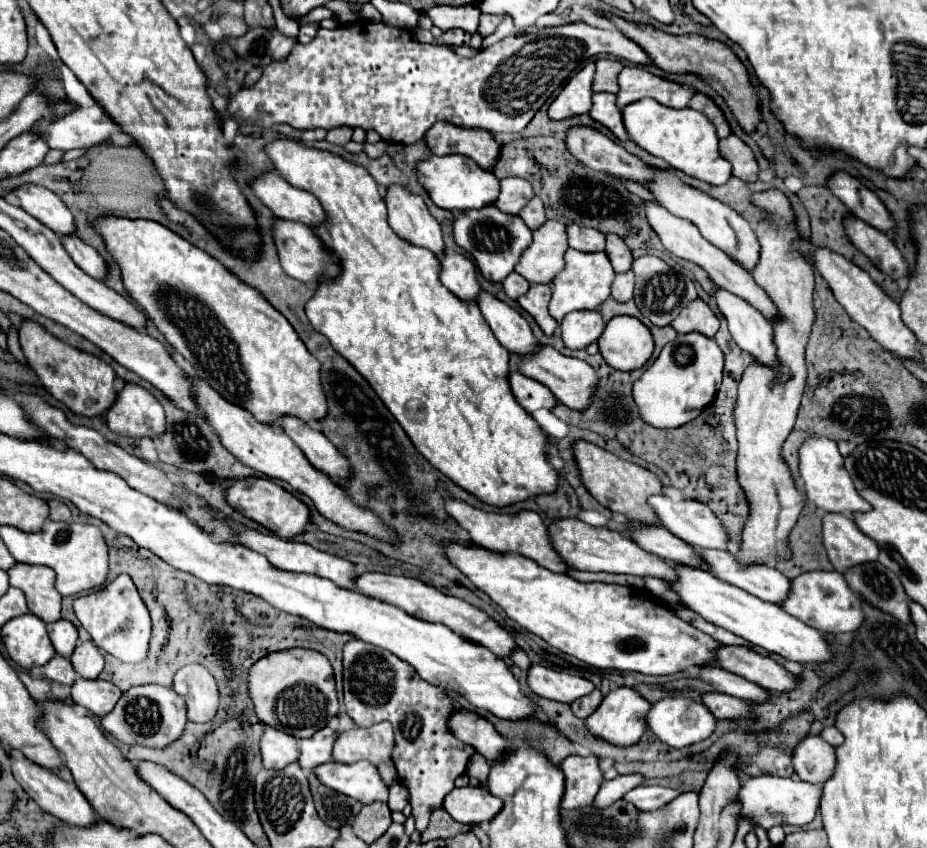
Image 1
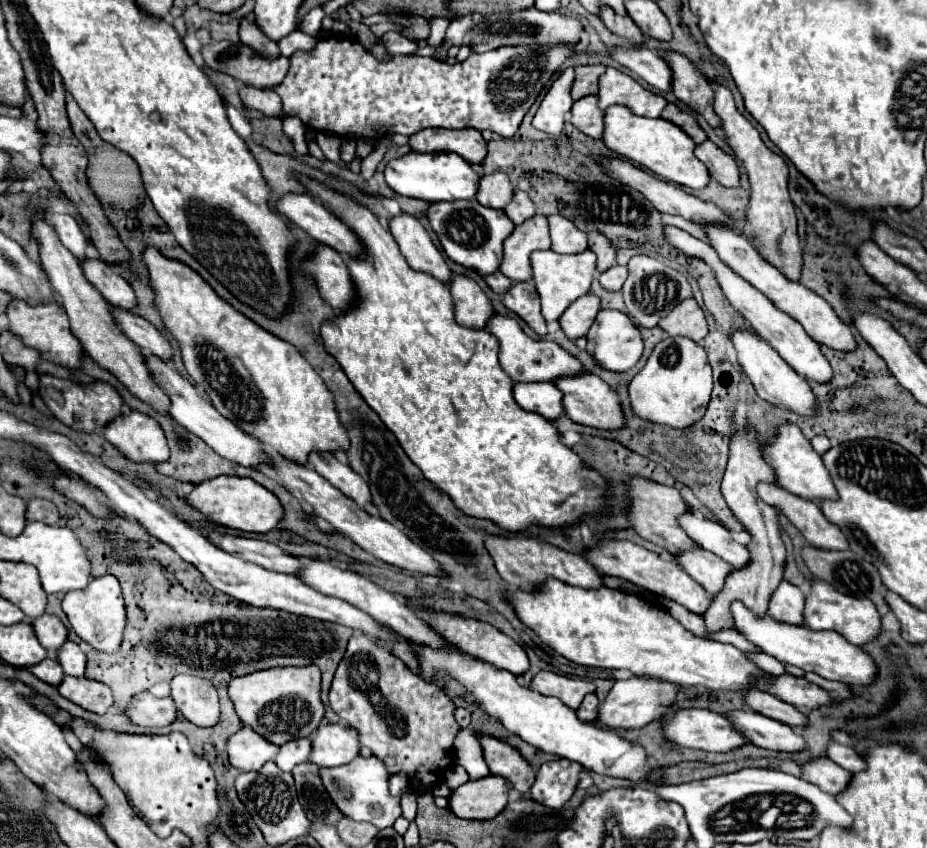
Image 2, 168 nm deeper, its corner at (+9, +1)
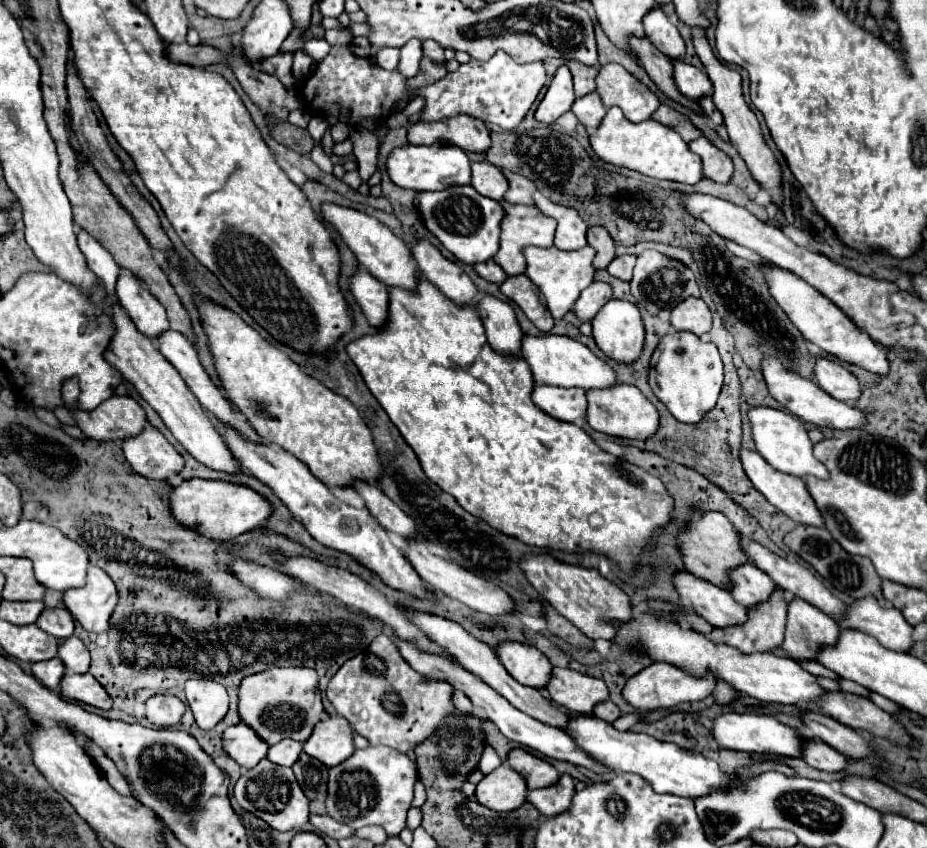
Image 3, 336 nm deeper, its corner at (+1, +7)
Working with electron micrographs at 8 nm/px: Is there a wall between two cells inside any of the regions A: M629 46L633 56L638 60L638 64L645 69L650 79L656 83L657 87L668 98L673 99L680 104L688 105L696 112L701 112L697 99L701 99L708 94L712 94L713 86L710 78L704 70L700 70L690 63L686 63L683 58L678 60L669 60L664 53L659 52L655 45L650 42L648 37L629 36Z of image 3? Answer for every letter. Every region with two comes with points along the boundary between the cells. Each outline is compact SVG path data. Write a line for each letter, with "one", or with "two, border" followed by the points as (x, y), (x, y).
A: two, border (671, 60), (672, 77), (677, 90), (684, 97), (696, 102)

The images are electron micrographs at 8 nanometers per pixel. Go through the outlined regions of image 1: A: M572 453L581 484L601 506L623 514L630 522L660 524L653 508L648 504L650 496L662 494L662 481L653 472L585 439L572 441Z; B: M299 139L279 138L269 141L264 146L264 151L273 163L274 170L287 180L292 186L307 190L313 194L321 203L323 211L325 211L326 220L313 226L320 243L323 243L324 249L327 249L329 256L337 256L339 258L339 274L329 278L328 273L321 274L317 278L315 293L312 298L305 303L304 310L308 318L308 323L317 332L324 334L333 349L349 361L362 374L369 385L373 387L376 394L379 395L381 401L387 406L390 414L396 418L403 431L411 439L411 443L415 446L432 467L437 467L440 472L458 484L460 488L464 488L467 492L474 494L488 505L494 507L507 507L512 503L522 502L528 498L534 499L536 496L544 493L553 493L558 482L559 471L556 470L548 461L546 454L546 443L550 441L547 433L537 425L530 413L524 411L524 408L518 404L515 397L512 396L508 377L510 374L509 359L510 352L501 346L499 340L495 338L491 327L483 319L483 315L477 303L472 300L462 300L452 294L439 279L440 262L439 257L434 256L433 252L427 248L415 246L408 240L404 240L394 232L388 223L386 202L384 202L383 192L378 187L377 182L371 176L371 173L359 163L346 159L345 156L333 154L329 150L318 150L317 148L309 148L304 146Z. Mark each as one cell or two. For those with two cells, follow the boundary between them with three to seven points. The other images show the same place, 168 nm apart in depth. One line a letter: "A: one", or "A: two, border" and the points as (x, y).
A: one
B: one

